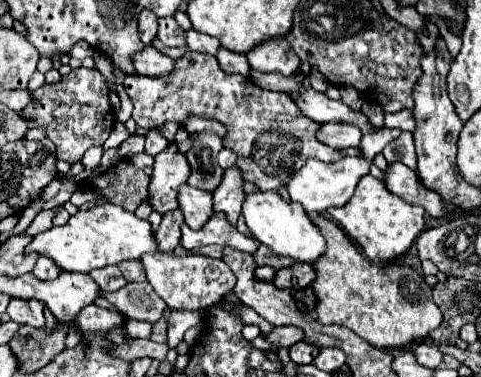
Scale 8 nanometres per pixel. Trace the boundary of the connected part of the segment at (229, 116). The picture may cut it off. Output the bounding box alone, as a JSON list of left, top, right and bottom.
[125,51,317,191]

